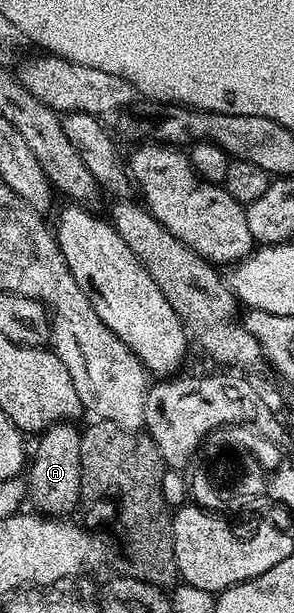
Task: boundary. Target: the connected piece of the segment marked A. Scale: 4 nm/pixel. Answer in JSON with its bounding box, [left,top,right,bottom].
[28,421,80,518]

